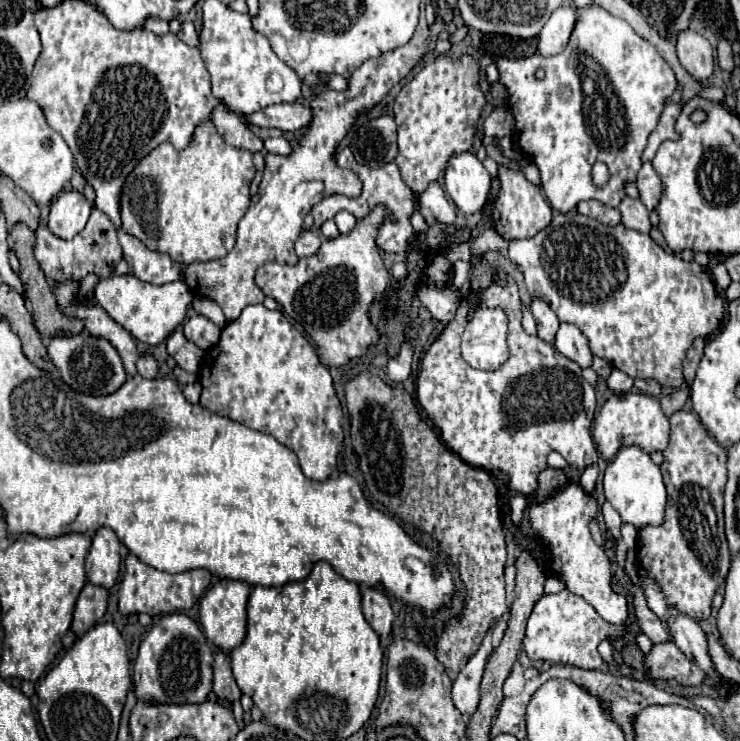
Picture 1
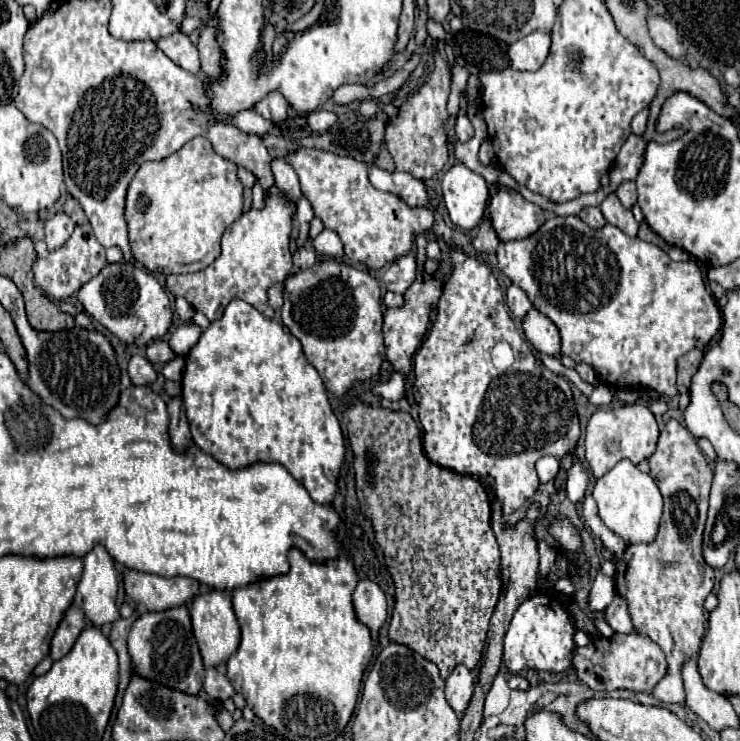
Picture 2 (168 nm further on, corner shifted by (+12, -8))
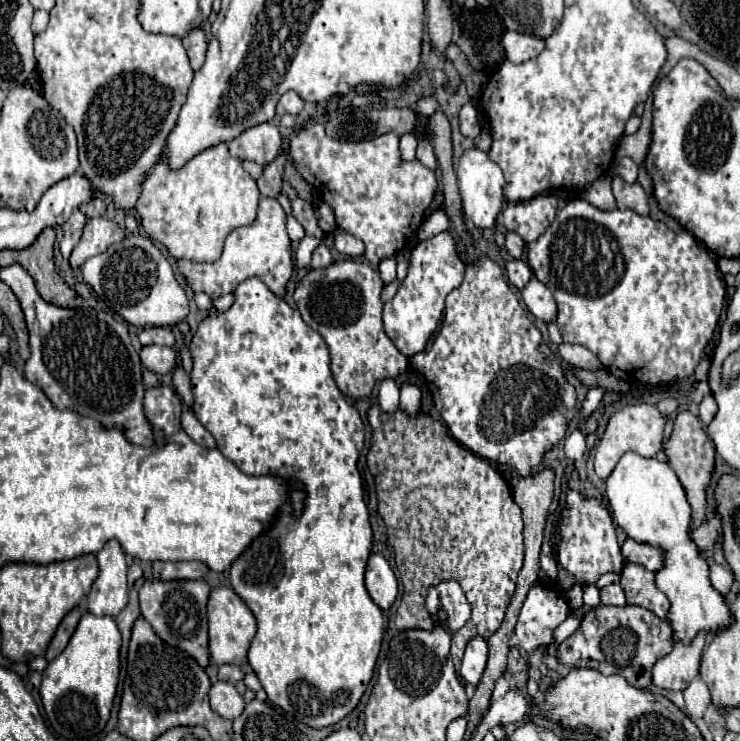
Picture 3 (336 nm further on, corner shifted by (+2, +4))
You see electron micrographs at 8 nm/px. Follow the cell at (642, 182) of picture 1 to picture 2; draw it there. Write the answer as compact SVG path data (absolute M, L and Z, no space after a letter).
M622 182L618 188L616 188L616 196L620 198L620 202L624 204L624 208L632 208L636 204L636 184L634 182Z

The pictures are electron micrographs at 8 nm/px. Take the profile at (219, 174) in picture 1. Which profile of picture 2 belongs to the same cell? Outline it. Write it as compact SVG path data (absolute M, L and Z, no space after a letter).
M196 136L172 156L158 162L144 162L136 172L126 196L126 224L132 256L148 272L188 274L212 264L220 254L220 238L224 230L242 216L242 190L236 178L236 164L218 156L206 136Z

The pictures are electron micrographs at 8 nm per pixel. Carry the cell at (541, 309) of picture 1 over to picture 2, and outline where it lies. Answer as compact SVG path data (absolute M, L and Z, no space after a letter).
M516 284L508 286L508 290L506 290L506 304L510 306L510 310L512 310L514 316L520 316L520 320L522 320L522 318L526 316L526 312L532 308L526 292L524 292L520 286L516 286Z

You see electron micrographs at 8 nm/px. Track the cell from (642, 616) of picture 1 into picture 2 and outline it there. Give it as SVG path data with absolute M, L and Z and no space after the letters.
M614 596L612 604L604 610L604 620L612 626L614 632L624 632L624 634L634 632L632 620L630 620L630 614L628 614L628 606L620 596Z

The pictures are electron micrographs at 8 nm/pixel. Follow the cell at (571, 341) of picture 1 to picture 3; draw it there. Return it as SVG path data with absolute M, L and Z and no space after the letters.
M532 276L530 284L526 284L526 288L520 292L524 304L528 306L528 310L542 322L556 322L558 316L558 304L552 296L552 292Z

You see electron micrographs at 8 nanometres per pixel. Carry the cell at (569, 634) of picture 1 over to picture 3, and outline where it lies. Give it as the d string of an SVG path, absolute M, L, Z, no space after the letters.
M534 586L524 600L514 630L516 642L522 650L532 652L556 644L554 632L568 618L570 606L560 590Z

